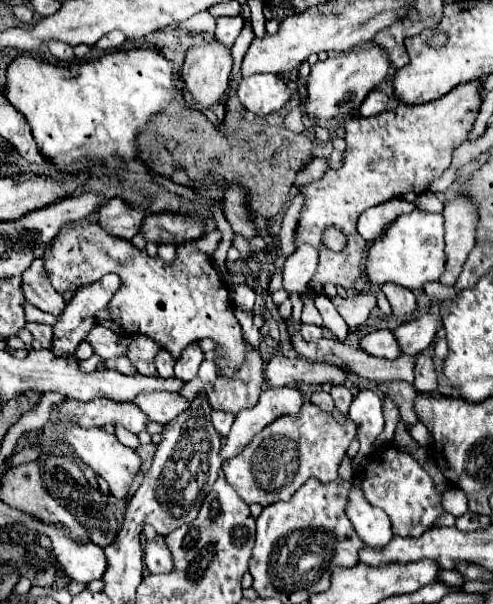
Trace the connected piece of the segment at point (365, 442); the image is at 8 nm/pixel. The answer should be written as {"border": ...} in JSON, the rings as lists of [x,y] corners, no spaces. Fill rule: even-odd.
{"border":[[[371,389],[359,391],[359,395],[351,403],[349,417],[355,423],[357,437],[361,441],[361,449],[359,449],[359,453],[357,453],[355,461],[353,461],[353,471],[359,471],[359,467],[363,467],[363,463],[365,463],[367,447],[373,445],[373,441],[377,439],[377,435],[385,427],[383,409],[381,409],[381,397]]]}

